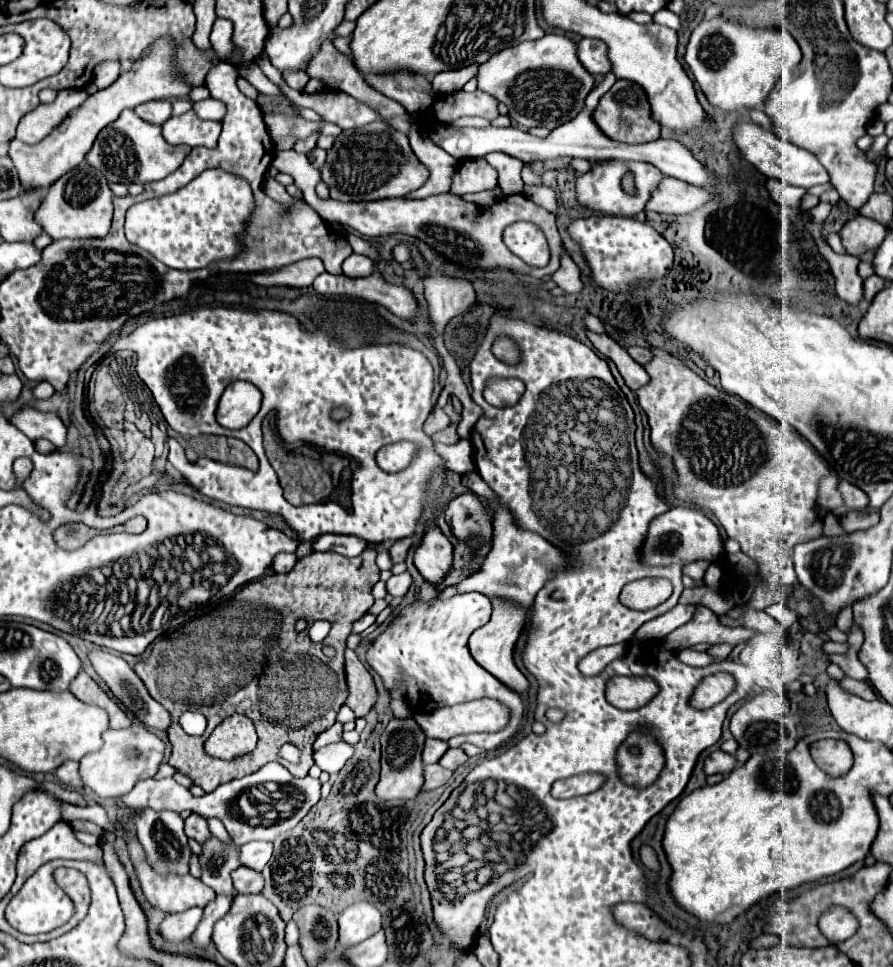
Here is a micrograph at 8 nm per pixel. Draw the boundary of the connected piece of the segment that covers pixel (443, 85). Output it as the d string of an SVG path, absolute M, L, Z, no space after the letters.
M465 67L465 69L459 69L459 71L445 71L445 73L437 73L433 77L433 89L441 95L447 95L447 93L453 93L453 91L459 91L469 79L473 79L477 73L477 67Z

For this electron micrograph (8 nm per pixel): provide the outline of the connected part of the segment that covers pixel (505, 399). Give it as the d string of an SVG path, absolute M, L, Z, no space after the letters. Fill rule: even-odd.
M491 378L485 387L483 397L493 407L509 407L515 405L525 393L525 383L516 378Z

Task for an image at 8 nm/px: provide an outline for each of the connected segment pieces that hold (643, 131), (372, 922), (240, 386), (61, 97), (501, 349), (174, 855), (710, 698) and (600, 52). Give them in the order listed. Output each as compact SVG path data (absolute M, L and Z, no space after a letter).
M617 79L615 85L599 99L599 105L593 113L595 123L603 129L607 137L623 143L649 143L655 141L661 133L661 125L651 117L651 105L645 89L627 79Z
M369 901L349 905L339 917L339 945L353 947L381 929L381 913Z
M235 381L221 395L217 421L223 427L239 429L257 415L259 407L261 407L261 391L247 381Z
M83 89L59 91L53 103L47 103L47 105L41 103L37 105L37 109L33 109L33 113L27 113L25 117L21 117L17 125L17 139L27 145L35 145L43 141L87 97L89 95Z
M501 337L501 339L495 341L493 353L495 353L501 361L505 361L505 363L517 363L517 361L519 361L519 349L517 349L515 343L513 343L511 339L507 339L507 337Z
M141 807L133 815L133 825L137 829L137 837L147 853L149 863L159 871L159 873L189 873L189 857L191 849L187 845L187 835L183 831L183 819L179 813L173 813L169 809L155 813L155 809Z
M715 673L715 675L705 677L697 685L689 703L695 709L709 709L721 703L733 689L735 689L735 679L729 673Z
M581 39L577 43L579 47L579 61L585 65L585 69L591 75L605 75L605 73L613 73L613 69L609 69L609 55L605 49L603 41L597 39Z

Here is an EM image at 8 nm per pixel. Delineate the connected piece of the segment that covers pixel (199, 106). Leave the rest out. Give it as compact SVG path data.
M207 99L207 101L199 101L193 103L193 111L201 117L201 119L213 119L213 121L221 121L225 107L221 101L217 99Z

